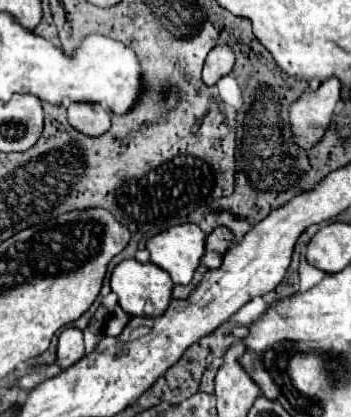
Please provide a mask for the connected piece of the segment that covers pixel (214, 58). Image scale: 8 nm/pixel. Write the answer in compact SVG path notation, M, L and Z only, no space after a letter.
M228 45L214 47L206 57L202 79L206 85L216 85L216 81L228 75L232 67L234 67L234 51Z

